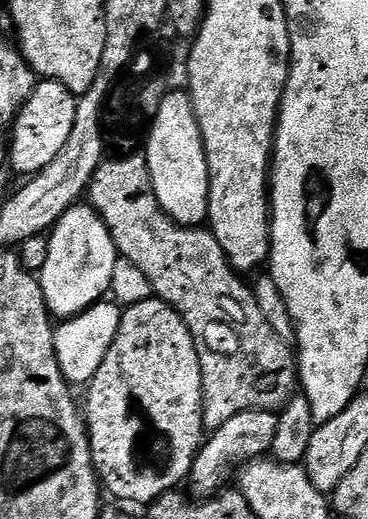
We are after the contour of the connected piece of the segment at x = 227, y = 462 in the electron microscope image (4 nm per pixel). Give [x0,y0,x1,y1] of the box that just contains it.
[191,408,278,494]

